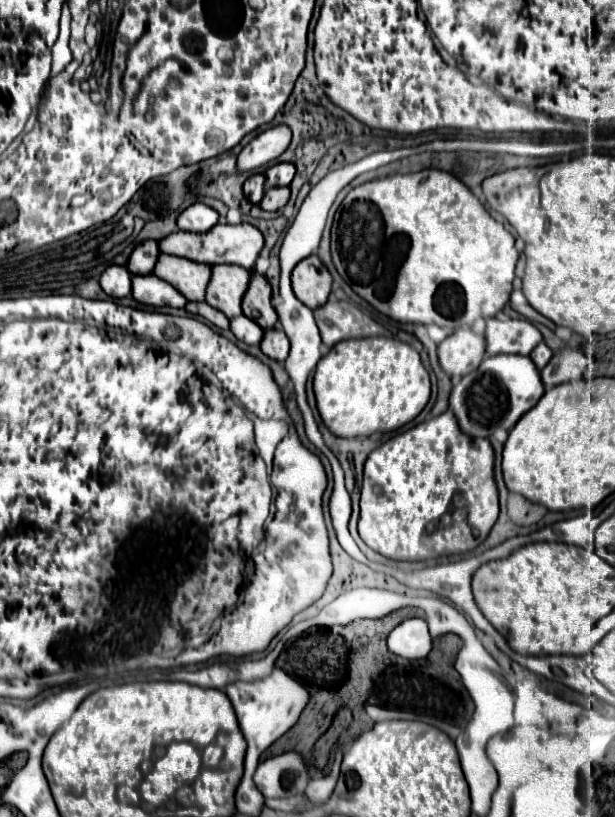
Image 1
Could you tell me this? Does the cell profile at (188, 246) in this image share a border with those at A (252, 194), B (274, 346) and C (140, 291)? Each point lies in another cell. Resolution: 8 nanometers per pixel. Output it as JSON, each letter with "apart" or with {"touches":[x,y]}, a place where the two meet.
{"A":"apart","B":"apart","C":"apart"}

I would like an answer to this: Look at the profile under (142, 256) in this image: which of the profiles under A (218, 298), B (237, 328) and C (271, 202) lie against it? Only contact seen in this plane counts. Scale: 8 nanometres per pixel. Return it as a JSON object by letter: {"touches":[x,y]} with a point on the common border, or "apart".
{"A":"apart","B":"apart","C":"apart"}

